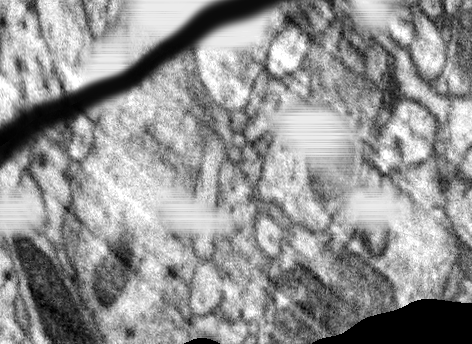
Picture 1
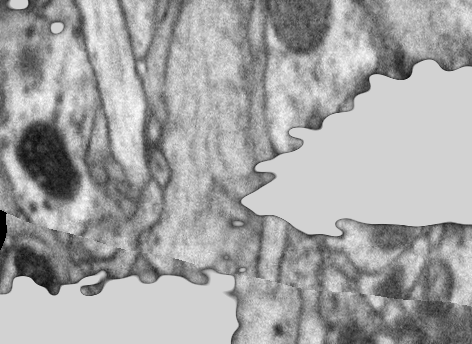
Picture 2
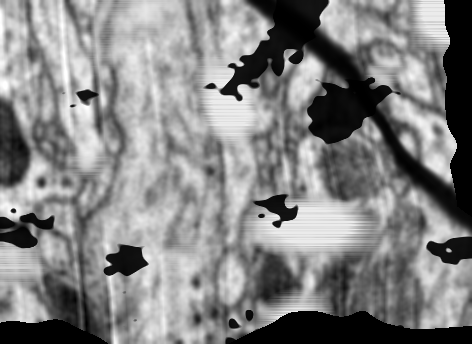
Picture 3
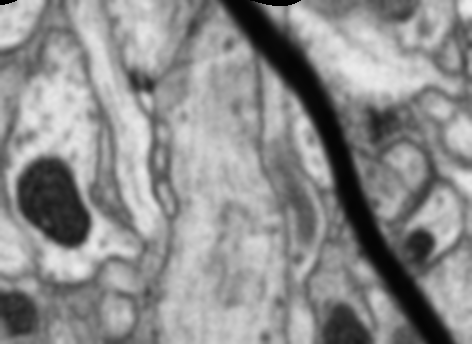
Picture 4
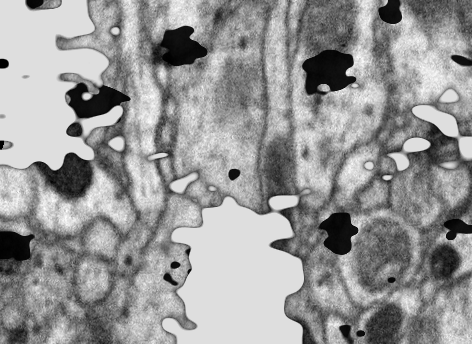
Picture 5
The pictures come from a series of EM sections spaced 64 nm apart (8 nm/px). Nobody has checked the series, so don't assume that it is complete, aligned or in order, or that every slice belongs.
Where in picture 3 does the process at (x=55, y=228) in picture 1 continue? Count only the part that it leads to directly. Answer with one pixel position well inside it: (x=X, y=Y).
(x=61, y=217)

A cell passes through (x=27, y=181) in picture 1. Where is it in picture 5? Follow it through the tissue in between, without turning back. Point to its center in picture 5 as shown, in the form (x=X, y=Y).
(x=93, y=283)

